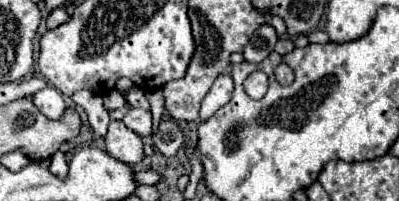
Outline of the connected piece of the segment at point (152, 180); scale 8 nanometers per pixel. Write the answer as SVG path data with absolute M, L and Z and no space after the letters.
M141 171L137 175L137 183L143 183L143 185L157 185L159 181L163 181L163 175L157 173L157 171Z

